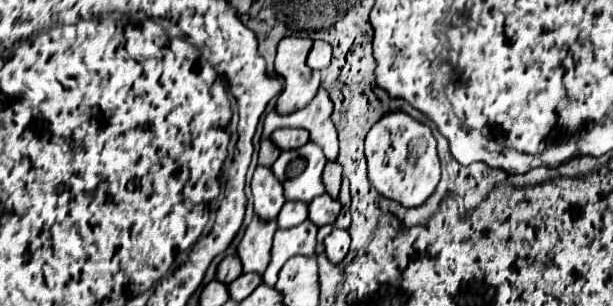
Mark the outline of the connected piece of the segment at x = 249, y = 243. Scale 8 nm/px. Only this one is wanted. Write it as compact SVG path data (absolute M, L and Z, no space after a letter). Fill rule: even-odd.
M254 216L252 222L246 226L244 236L236 250L246 274L248 272L264 274L270 262L270 248L272 248L274 232L276 232L276 220L262 222L260 218Z

